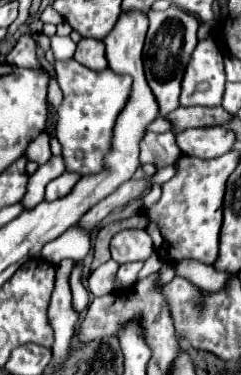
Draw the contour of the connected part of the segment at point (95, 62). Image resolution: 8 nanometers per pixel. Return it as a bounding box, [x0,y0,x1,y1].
[73,39,107,71]

